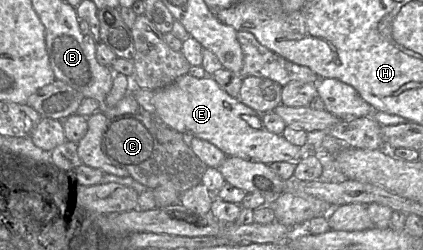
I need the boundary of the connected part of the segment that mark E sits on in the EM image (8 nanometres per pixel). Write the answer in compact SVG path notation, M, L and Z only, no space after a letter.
M185 74L170 85L154 91L155 115L168 127L188 137L198 137L219 148L226 156L257 161L269 165L280 161L297 162L305 155L305 149L288 142L282 135L268 131L262 122L262 114L243 104L239 98L228 95L212 76L196 78Z

